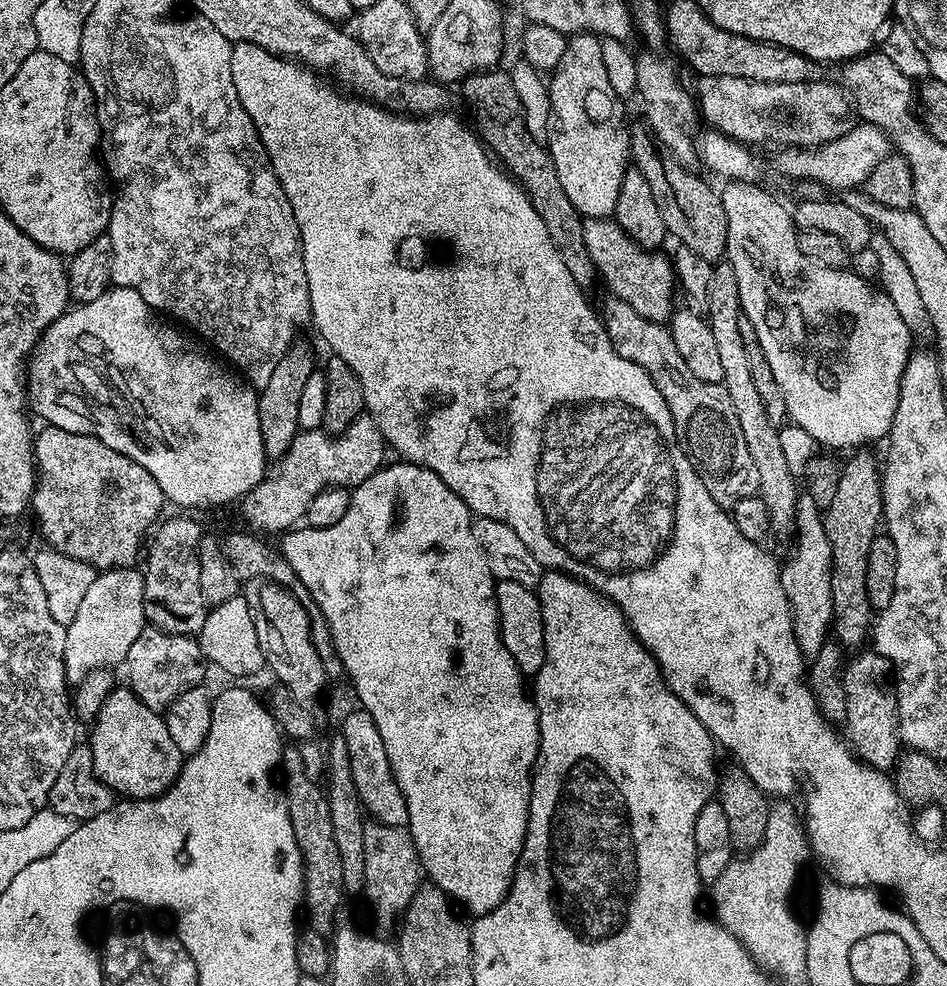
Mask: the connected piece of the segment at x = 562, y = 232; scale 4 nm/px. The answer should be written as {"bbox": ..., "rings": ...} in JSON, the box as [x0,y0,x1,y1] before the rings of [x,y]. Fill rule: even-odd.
{"bbox":[462,67,597,290],"rings":[[[499,67],[489,68],[486,72],[474,72],[464,77],[462,87],[472,112],[476,115],[475,131],[486,145],[489,153],[507,171],[513,180],[524,189],[530,198],[534,210],[546,222],[546,231],[550,233],[550,242],[554,242],[562,262],[566,262],[566,270],[576,279],[581,289],[588,290],[592,279],[597,279],[596,264],[590,258],[590,250],[586,250],[584,237],[584,220],[580,211],[566,198],[566,190],[562,190],[562,182],[558,182],[558,174],[554,170],[554,162],[547,147],[532,137],[526,126],[526,118],[522,110],[522,98],[518,98],[518,90],[514,90],[511,71],[500,72]]]}

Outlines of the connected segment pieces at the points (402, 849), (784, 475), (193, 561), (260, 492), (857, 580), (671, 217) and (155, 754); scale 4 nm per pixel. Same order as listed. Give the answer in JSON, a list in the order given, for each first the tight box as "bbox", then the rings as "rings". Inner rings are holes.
[{"bbox":[363,823,422,928],"rings":[[[369,823],[366,834],[366,878],[364,879],[363,899],[368,899],[372,916],[380,928],[388,928],[403,917],[410,906],[414,894],[422,887],[420,859],[416,857],[416,847],[412,836],[404,828],[391,828],[385,824]]]},{"bbox":[706,262,798,541],"rings":[[[726,262],[717,263],[710,274],[706,319],[710,330],[714,330],[714,339],[718,345],[718,355],[724,371],[724,389],[726,394],[730,394],[730,402],[734,402],[734,414],[738,414],[738,426],[742,426],[746,450],[750,450],[750,458],[754,458],[754,466],[758,466],[758,495],[762,502],[766,502],[772,535],[777,541],[787,541],[796,531],[798,480],[797,477],[796,480],[792,477],[794,469],[787,464],[786,457],[782,454],[777,425],[772,423],[770,414],[766,414],[762,394],[758,394],[758,386],[754,386],[750,352],[746,350],[746,342],[742,342],[740,329],[742,313],[738,298],[738,278],[734,278],[734,270]]]},{"bbox":[142,515,210,637],"rings":[[[180,515],[184,516],[161,519],[158,527],[151,533],[146,559],[143,561],[145,564],[142,564],[144,618],[151,627],[161,628],[164,632],[195,637],[202,630],[210,609],[209,605],[204,603],[198,579],[198,550],[202,531],[200,532],[199,522],[188,517],[191,515]]]},{"bbox":[243,414,386,534],"rings":[[[361,414],[344,432],[329,434],[320,428],[309,428],[296,433],[286,455],[275,461],[276,468],[267,473],[258,486],[243,497],[244,516],[253,529],[283,534],[295,529],[308,515],[310,502],[327,488],[358,487],[385,463],[386,441],[378,426],[367,414]]]},{"bbox":[823,450,884,650],"rings":[[[856,450],[849,456],[852,457],[843,461],[840,470],[838,491],[823,513],[826,538],[830,538],[832,551],[834,610],[831,631],[841,648],[860,650],[865,647],[874,623],[874,609],[870,606],[870,598],[866,598],[866,554],[870,554],[870,542],[874,542],[878,534],[884,503],[880,497],[882,468],[878,460],[876,464],[868,450]]]},{"bbox":[630,123,727,262],"rings":[[[633,123],[630,128],[630,156],[640,163],[644,176],[648,179],[651,199],[658,202],[660,213],[664,219],[665,229],[680,239],[685,248],[694,250],[696,254],[707,260],[716,262],[727,253],[726,210],[724,198],[719,191],[712,189],[700,176],[679,164],[672,151],[653,139],[654,133],[647,123]]]},{"bbox":[86,686,186,800],"rings":[[[127,686],[113,687],[112,693],[102,702],[102,710],[98,710],[95,720],[91,721],[92,737],[86,740],[94,758],[94,774],[117,797],[130,800],[150,800],[161,796],[166,789],[176,783],[180,767],[184,765],[186,756],[174,746],[174,738],[170,738],[170,730],[166,730],[163,715],[150,706],[146,706]]]}]

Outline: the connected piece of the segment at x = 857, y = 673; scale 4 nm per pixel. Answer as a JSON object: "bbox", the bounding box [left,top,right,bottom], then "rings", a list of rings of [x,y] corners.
{"bbox":[842,650,902,770],"rings":[[[860,650],[856,656],[847,661],[844,666],[844,689],[846,690],[846,718],[842,725],[846,733],[847,743],[853,753],[865,764],[881,770],[892,770],[896,767],[897,759],[902,751],[900,739],[900,719],[896,709],[896,685],[893,673],[886,658],[882,658],[875,650]]]}

